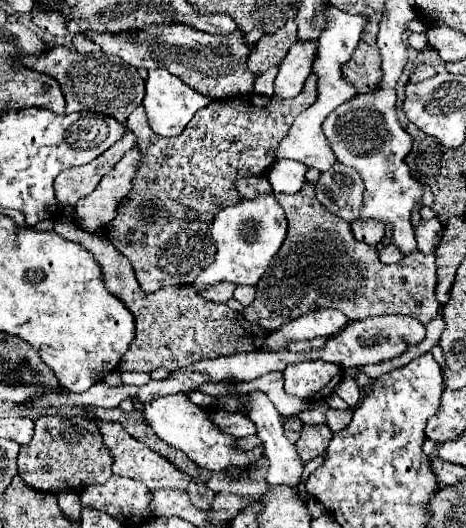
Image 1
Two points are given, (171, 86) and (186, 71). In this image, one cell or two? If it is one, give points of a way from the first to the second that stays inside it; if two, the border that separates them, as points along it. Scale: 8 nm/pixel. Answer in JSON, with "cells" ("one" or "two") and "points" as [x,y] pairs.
{"cells":"two","points":[[148,71],[159,68],[167,70],[196,92],[202,93],[204,96],[211,96],[213,99]]}

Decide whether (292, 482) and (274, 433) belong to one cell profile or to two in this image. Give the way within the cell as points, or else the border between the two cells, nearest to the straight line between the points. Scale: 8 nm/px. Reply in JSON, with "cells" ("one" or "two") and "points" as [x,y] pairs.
{"cells":"one","points":[[283,454]]}

